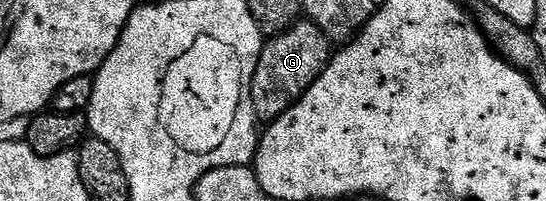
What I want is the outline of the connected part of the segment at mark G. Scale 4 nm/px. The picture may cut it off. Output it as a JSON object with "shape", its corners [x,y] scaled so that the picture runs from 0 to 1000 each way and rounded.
{"shape":[[[566,104],[542,109],[511,174],[489,189],[480,219],[476,303],[469,323],[469,363],[458,428],[467,577],[474,597],[487,592],[485,602],[500,602],[516,577],[533,512],[575,418],[579,383],[586,383],[606,269],[606,199],[597,189],[597,169],[581,124]]]}

